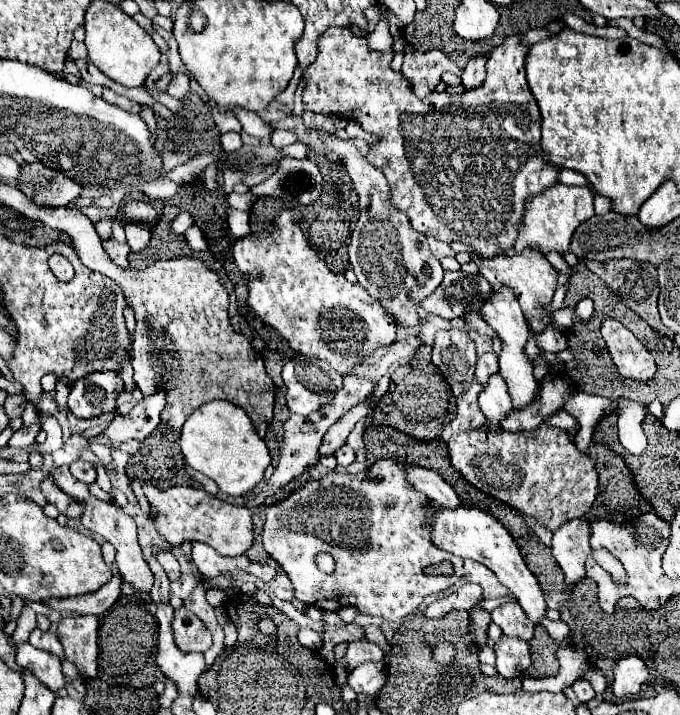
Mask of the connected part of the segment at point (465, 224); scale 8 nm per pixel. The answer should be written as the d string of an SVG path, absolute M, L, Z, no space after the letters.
M329 27L321 35L321 41L319 41L319 47L317 49L319 49L317 61L311 63L309 69L303 73L305 83L307 83L305 89L303 89L303 105L305 105L305 109L309 109L313 113L321 113L321 115L339 115L339 117L345 117L345 119L355 119L355 121L359 121L359 125L363 127L363 131L381 135L381 143L377 147L369 149L367 161L385 173L385 177L387 177L387 181L391 185L391 191L393 191L393 205L397 205L397 209L401 209L401 211L407 213L413 229L419 231L419 233L431 235L431 237L435 237L439 241L445 241L445 243L453 243L453 241L469 243L469 245L475 247L477 255L481 255L481 257L503 255L507 249L511 249L513 243L515 243L515 239L517 239L517 225L521 223L525 201L531 195L537 195L543 189L547 189L553 183L557 183L557 173L559 173L559 167L547 163L543 159L543 155L541 155L541 147L539 147L541 115L539 115L539 107L535 103L535 97L533 97L533 93L531 93L529 85L527 85L527 77L525 77L525 57L527 57L529 45L523 43L521 35L513 33L499 47L493 49L493 53L487 59L487 77L485 77L483 85L479 85L479 87L475 87L475 89L471 89L467 93L459 93L459 95L451 95L451 93L445 93L445 91L443 93L431 93L425 99L419 99L411 91L411 85L407 83L407 79L401 73L395 73L393 69L389 69L391 57L383 57L383 53L369 51L367 41L363 37L361 39L353 37L353 33L349 29Z

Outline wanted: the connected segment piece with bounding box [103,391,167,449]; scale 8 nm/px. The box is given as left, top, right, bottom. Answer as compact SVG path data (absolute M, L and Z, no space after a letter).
M155 391L149 397L143 397L129 413L117 415L109 427L103 431L103 435L109 437L111 447L117 449L123 441L139 439L151 435L151 431L161 423L161 411L165 407L167 391Z

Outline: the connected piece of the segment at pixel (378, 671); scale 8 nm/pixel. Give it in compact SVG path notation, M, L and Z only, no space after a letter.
M369 661L369 663L361 663L355 669L351 669L349 673L349 685L355 693L369 693L369 695L377 695L381 691L381 687L387 681L387 671L385 671L385 663L383 661Z

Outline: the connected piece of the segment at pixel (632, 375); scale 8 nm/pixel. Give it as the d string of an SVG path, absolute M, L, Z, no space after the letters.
M617 323L617 327L613 327L613 341L605 339L605 343L621 377L641 383L651 381L655 377L657 367L653 355L641 345L641 341L629 329L625 337L623 325Z

